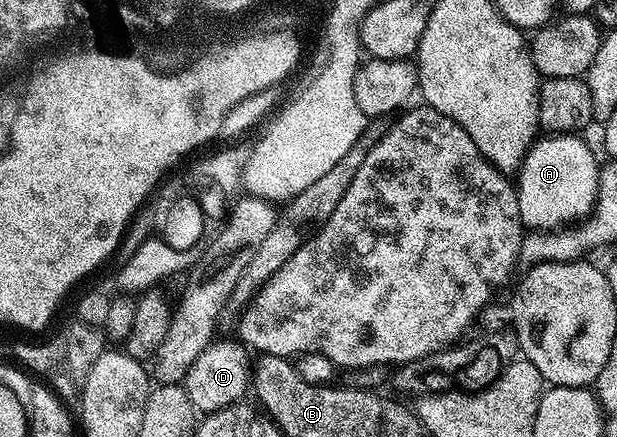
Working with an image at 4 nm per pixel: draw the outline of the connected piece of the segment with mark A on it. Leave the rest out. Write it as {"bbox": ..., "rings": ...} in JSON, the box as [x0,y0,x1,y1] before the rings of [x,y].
{"bbox":[516,135,600,231],"rings":[[[546,135],[531,145],[525,160],[522,161],[522,168],[516,173],[516,188],[523,226],[536,231],[550,231],[589,214],[598,196],[600,161],[594,158],[593,151],[581,141],[582,139],[578,135]]]}

